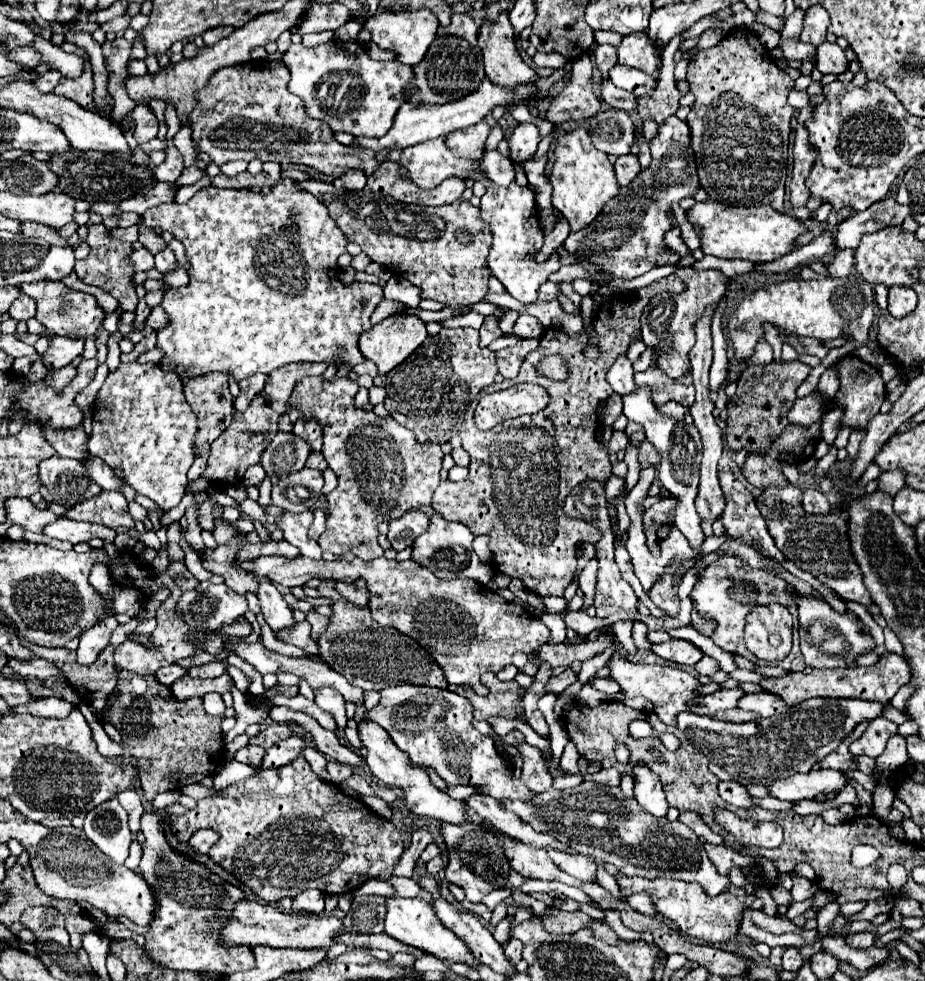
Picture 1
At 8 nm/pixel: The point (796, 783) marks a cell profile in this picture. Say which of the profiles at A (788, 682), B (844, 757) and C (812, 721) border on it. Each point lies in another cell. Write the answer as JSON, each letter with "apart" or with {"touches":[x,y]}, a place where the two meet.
{"A":"apart","B":{"touches":[833,769]},"C":{"touches":[789,776]}}

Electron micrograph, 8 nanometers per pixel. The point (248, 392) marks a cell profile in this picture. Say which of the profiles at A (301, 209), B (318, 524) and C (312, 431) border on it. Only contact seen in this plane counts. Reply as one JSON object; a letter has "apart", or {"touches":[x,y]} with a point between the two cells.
{"A":{"touches":[252,375]},"B":"apart","C":"apart"}

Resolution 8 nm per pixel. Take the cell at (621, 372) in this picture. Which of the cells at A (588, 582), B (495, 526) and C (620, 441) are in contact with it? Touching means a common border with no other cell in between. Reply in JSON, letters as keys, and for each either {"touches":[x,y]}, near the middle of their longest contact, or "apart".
{"A":"apart","B":{"touches":[608,371]},"C":"apart"}

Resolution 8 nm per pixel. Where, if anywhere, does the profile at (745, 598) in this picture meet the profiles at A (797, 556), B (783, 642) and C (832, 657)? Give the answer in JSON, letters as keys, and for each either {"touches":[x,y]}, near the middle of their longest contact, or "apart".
{"A":"apart","B":{"touches":[792,629]},"C":{"touches":[799,632]}}

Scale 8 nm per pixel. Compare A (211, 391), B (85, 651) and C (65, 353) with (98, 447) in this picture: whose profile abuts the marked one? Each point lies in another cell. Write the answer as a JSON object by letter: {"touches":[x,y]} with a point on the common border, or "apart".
{"A":{"touches":[196,428]},"B":"apart","C":"apart"}

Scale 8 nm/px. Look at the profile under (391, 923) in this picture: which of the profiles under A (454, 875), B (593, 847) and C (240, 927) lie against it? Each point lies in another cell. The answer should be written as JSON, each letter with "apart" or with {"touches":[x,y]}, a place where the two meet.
{"A":"apart","B":"apart","C":{"touches":[406,943]}}

